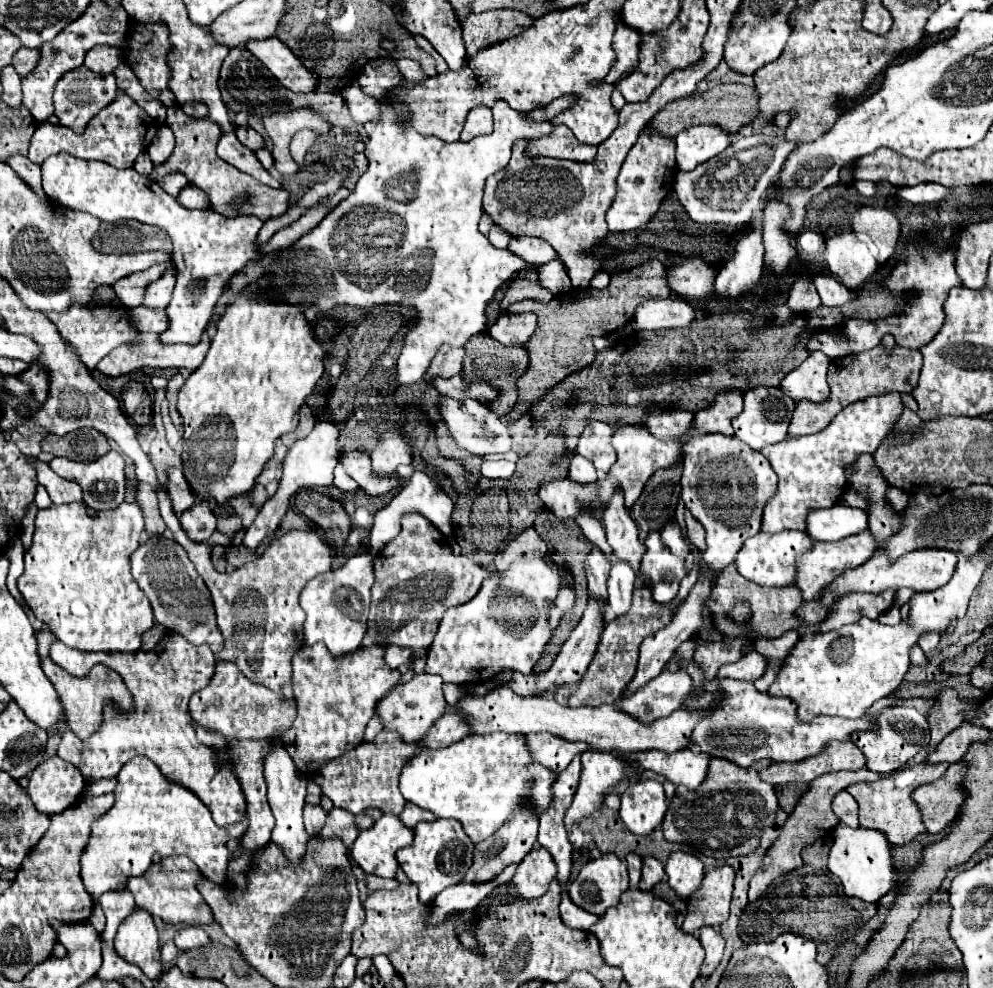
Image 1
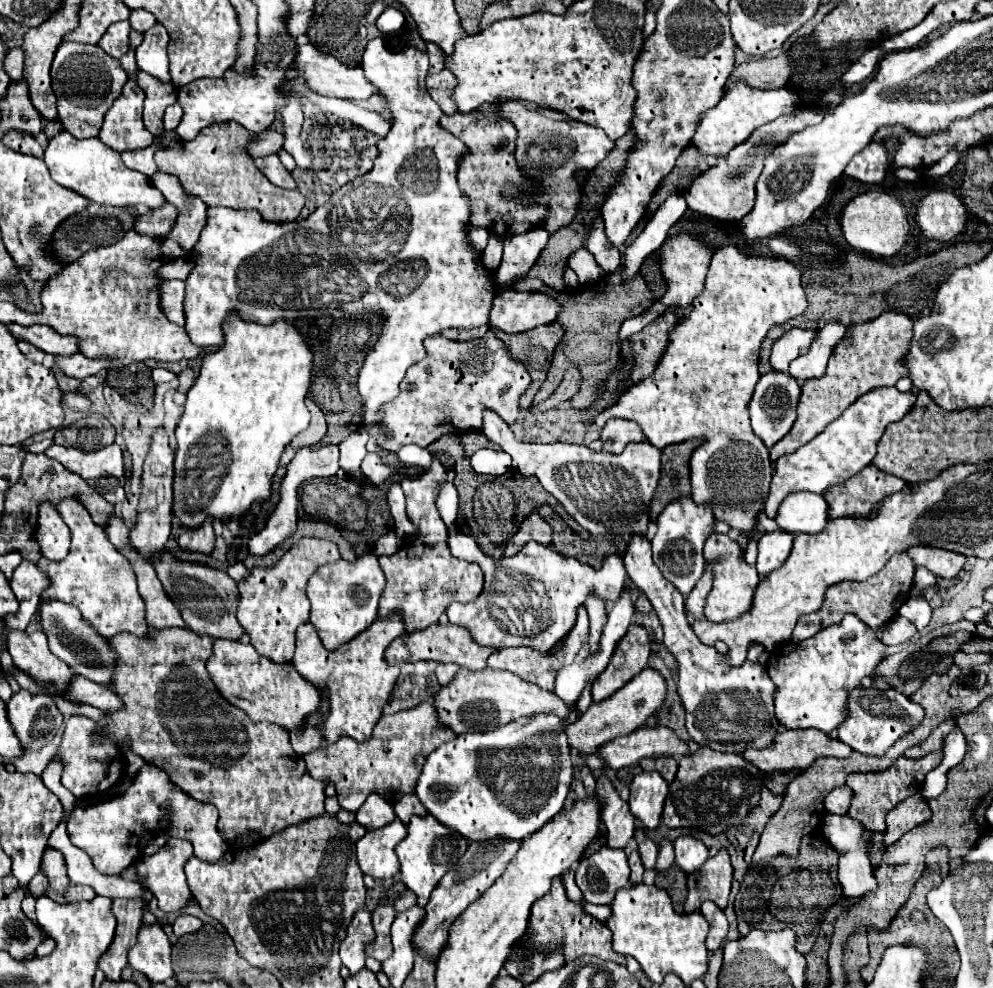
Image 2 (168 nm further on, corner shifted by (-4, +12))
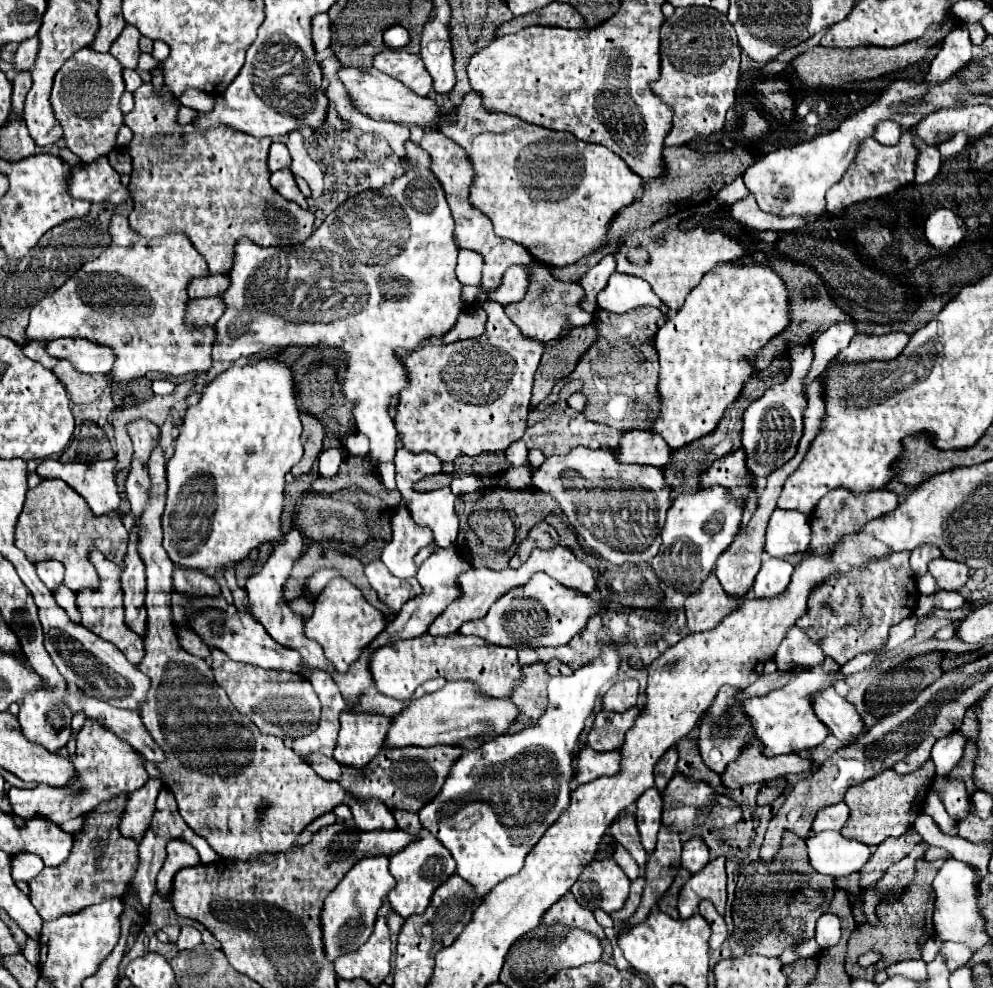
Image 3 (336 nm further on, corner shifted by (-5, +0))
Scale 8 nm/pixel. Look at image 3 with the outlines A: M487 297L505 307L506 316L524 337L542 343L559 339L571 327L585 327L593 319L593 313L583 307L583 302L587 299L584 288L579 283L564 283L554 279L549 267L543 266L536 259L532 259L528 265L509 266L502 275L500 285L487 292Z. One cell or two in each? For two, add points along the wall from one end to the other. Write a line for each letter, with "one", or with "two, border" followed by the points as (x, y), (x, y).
A: two, border (543, 266), (538, 267), (532, 273), (523, 297), (518, 301), (509, 303), (505, 307)

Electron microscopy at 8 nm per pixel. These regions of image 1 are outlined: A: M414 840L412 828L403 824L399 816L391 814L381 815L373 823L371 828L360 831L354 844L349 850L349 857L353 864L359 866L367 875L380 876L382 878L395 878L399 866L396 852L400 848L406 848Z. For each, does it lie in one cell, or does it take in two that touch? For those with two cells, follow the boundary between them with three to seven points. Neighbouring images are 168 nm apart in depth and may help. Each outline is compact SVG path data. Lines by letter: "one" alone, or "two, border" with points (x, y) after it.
A: one

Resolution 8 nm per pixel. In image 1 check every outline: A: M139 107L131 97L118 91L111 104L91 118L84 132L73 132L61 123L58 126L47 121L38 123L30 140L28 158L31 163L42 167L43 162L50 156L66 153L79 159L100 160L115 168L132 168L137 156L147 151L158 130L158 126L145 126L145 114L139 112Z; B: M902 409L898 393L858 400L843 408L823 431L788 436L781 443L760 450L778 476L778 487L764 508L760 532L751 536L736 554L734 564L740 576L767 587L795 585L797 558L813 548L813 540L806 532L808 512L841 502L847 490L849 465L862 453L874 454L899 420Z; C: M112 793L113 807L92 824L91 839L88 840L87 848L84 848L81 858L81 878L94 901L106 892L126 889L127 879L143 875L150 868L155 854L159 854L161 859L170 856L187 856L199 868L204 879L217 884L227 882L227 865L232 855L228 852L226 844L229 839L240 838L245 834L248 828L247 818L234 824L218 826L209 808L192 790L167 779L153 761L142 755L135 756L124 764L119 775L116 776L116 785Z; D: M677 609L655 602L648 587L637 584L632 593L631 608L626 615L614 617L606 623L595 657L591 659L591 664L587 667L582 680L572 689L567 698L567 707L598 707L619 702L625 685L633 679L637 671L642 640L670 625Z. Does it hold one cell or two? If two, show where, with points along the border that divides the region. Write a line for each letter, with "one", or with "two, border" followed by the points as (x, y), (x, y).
A: one
B: two, border (760, 531), (775, 532), (786, 529), (801, 529), (805, 531)
C: one
D: one

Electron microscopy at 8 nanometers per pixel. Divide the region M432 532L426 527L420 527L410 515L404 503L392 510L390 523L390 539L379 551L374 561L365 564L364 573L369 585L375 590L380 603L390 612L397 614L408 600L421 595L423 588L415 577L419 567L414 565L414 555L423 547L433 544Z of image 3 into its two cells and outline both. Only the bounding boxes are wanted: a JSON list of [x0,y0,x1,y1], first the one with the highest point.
[[377,503,433,579],[364,557,423,614]]

